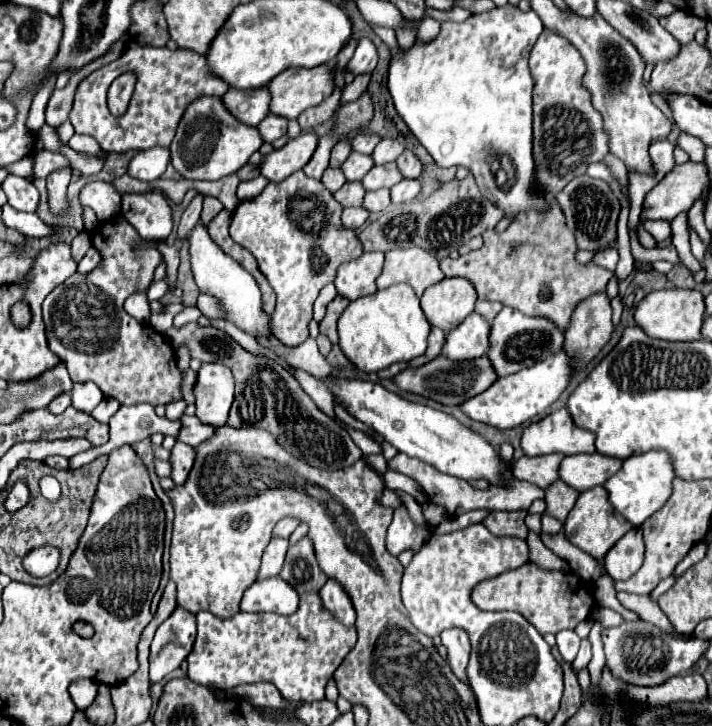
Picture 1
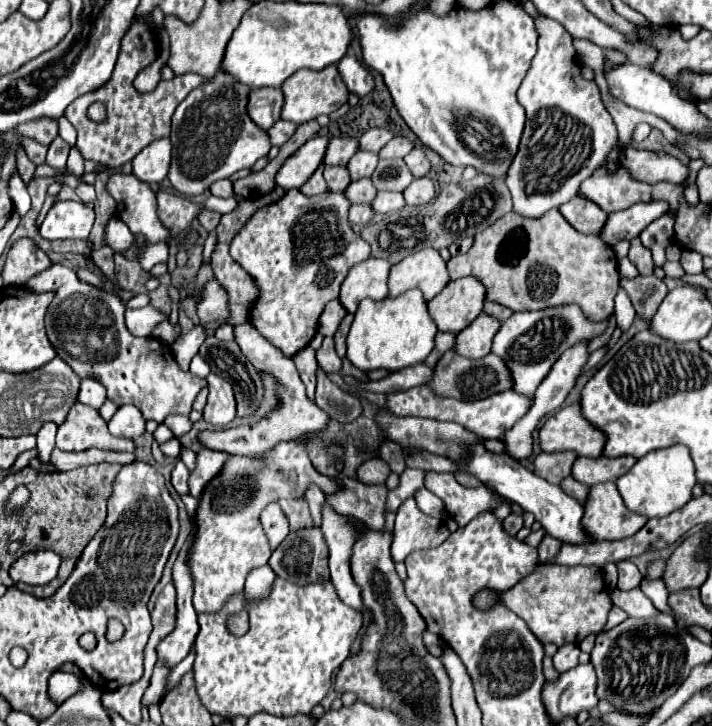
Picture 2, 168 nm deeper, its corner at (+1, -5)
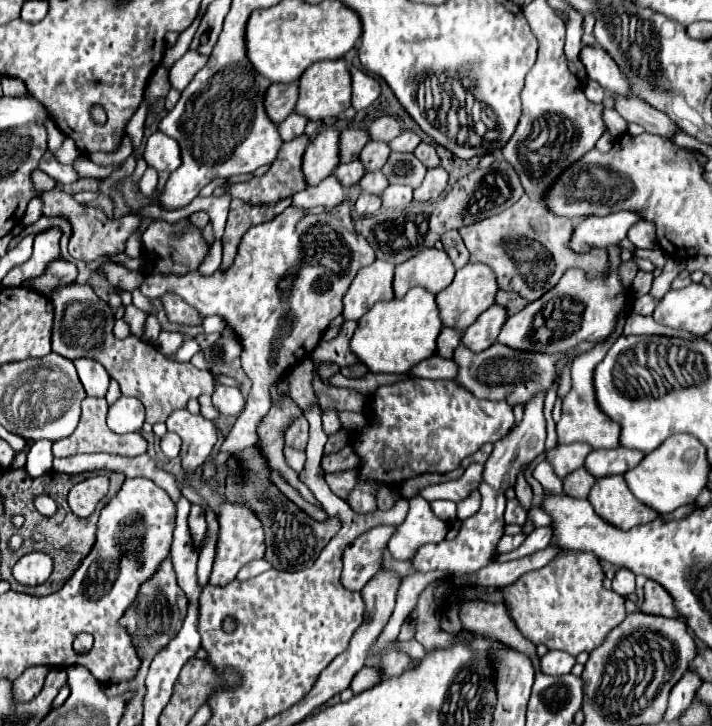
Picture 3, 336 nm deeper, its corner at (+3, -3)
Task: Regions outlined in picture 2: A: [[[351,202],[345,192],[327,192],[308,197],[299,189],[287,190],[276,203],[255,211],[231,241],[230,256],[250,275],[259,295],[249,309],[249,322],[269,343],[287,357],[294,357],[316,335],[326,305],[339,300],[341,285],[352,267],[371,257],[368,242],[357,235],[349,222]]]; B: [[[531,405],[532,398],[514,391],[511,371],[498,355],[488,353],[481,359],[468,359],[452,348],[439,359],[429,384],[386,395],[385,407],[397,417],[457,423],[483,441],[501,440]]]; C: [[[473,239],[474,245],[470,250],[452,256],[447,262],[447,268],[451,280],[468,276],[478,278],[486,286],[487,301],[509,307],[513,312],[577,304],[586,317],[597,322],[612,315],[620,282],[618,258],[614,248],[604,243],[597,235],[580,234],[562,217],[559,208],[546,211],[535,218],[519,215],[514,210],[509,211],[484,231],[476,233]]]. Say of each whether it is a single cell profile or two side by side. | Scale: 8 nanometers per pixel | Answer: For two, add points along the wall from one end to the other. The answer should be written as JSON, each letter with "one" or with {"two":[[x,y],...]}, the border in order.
{"A":"one","B":{"two":[[429,384],[440,396],[464,401],[512,389]]},"C":"one"}

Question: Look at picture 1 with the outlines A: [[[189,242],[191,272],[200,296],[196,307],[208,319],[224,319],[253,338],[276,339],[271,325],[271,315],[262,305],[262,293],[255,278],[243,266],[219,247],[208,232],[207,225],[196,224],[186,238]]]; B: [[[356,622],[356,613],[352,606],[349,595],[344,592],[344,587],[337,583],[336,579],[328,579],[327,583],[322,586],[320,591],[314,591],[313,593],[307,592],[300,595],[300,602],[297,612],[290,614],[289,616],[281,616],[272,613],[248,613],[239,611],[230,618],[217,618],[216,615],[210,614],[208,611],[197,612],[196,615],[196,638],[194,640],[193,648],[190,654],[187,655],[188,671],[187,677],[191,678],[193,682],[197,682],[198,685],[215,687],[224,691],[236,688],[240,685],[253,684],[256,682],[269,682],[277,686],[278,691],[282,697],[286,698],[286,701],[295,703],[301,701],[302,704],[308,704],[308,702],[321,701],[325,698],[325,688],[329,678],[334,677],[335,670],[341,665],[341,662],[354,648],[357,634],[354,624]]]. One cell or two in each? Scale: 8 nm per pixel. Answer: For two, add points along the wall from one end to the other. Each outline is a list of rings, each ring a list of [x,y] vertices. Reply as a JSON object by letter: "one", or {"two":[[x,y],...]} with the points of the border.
{"A":{"two":[[200,294],[207,293],[210,295],[215,300],[223,317]]},"B":{"two":[[318,591],[320,605],[341,623],[353,627]]}}

